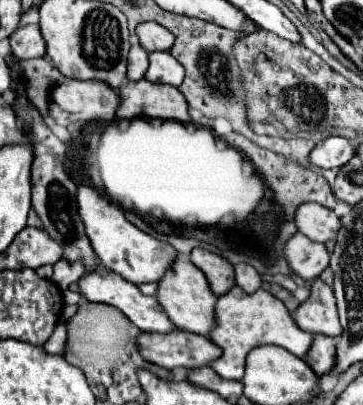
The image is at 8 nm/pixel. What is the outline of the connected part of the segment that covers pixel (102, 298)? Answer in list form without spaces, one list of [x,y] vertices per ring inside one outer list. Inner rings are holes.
[[[99,266],[97,270],[93,272],[87,272],[81,280],[79,280],[79,288],[83,292],[83,298],[85,300],[91,300],[91,302],[105,302],[105,304],[111,304],[111,306],[117,306],[139,330],[143,332],[159,332],[159,334],[169,334],[173,330],[177,330],[177,326],[173,322],[169,322],[169,316],[165,314],[165,310],[161,308],[159,300],[155,296],[145,296],[141,294],[141,290],[127,282],[125,278],[121,278],[119,274],[113,274],[109,270],[105,270],[105,266]]]

